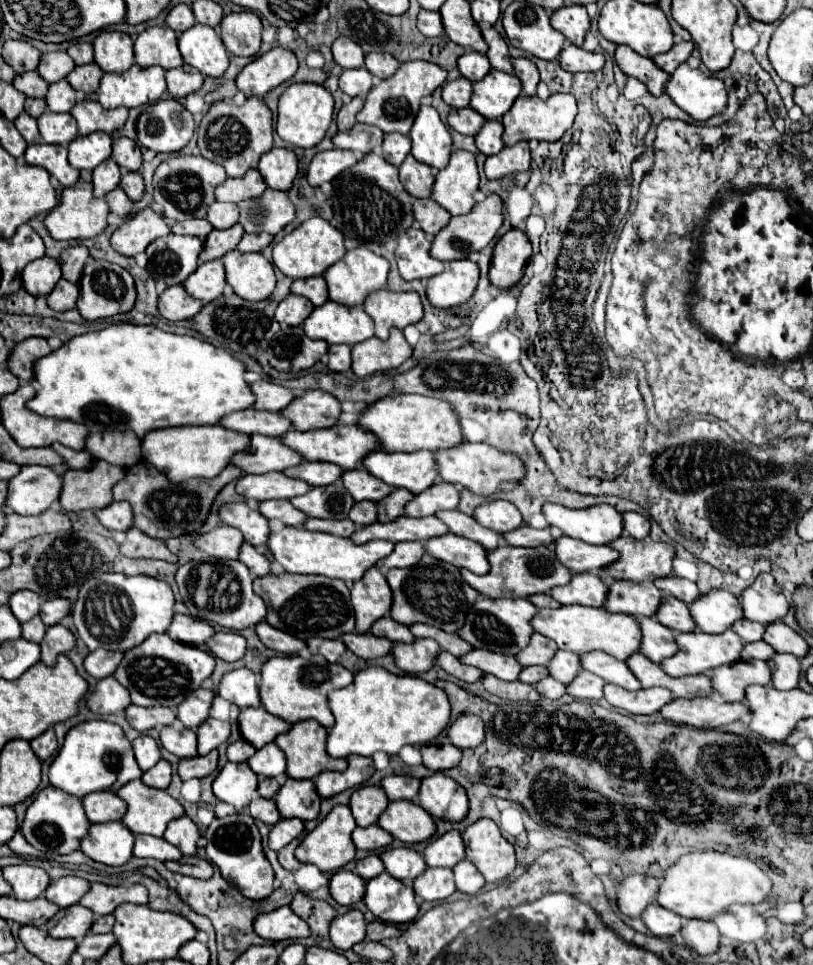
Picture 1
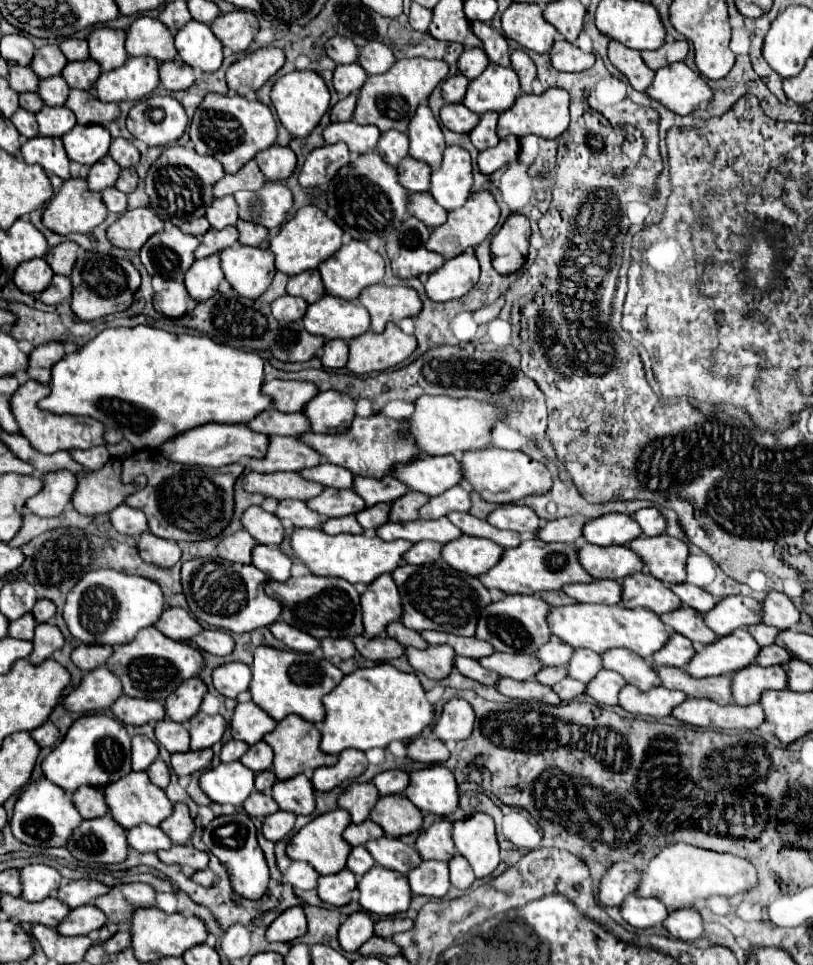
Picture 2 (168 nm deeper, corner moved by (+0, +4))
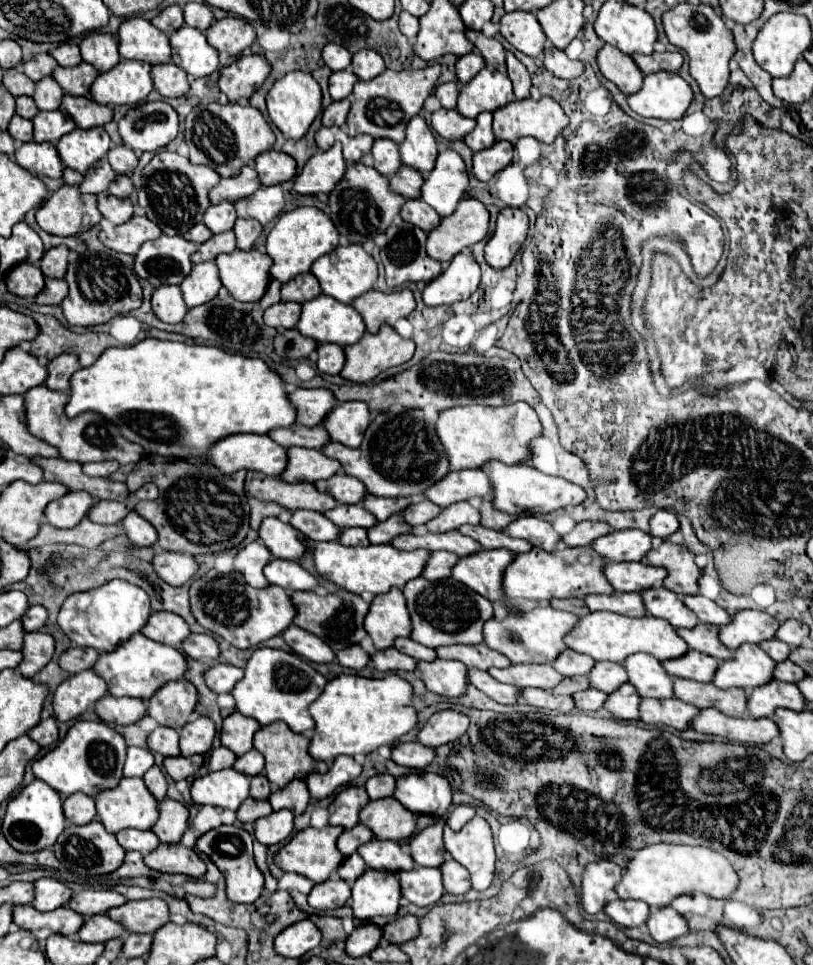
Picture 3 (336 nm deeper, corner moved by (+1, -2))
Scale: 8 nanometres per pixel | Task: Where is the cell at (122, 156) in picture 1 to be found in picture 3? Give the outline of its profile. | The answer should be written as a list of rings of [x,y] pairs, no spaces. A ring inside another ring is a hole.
[[[113,146],[109,152],[107,152],[107,160],[111,164],[111,168],[115,170],[115,174],[127,174],[131,176],[135,166],[137,166],[137,156],[131,148],[127,146]]]

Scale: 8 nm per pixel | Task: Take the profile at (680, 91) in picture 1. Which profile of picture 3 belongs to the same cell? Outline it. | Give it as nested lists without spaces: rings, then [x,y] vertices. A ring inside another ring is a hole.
[[[675,72],[647,74],[643,86],[627,96],[629,108],[643,118],[681,120],[693,100],[689,84]]]

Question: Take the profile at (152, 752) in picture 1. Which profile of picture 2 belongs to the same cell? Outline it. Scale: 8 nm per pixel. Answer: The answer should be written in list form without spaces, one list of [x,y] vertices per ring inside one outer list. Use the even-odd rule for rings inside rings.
[[[148,736],[132,738],[132,770],[146,770],[158,758],[158,746]]]

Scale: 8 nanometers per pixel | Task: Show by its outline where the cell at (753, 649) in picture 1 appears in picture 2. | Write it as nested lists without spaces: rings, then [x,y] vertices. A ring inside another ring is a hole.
[[[778,644],[760,648],[760,654],[756,656],[756,664],[760,664],[760,666],[774,666],[774,664],[782,664],[788,660],[790,660],[790,654]]]

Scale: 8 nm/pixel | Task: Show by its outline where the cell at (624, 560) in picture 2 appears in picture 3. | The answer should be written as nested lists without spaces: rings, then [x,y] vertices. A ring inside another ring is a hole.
[[[607,562],[605,576],[617,594],[643,592],[647,588],[653,588],[655,584],[663,584],[667,570],[649,564],[643,566],[641,562]]]

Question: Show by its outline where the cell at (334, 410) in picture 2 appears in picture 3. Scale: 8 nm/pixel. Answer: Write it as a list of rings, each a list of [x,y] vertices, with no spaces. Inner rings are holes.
[[[341,402],[329,412],[323,426],[327,428],[333,442],[359,448],[369,422],[371,412],[365,402]]]

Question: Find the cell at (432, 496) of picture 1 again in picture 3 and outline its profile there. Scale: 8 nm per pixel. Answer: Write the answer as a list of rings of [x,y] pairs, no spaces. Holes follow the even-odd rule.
[[[457,502],[443,508],[437,518],[427,522],[427,530],[433,534],[451,532],[463,524],[479,524],[479,520],[481,520],[479,510],[475,510],[469,502]]]

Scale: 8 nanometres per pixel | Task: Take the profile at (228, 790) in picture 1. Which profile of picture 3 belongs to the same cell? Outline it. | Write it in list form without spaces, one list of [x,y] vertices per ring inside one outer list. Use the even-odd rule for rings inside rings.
[[[227,768],[219,772],[209,772],[207,776],[195,778],[191,784],[191,798],[195,804],[211,804],[217,808],[237,810],[241,802],[249,796],[249,776]]]

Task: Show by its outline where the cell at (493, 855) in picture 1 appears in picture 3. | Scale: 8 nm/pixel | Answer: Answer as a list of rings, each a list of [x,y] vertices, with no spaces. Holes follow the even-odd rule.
[[[473,816],[459,832],[453,832],[445,824],[443,844],[445,844],[445,850],[453,856],[453,860],[457,860],[461,866],[465,866],[469,870],[471,886],[475,890],[485,890],[485,888],[491,886],[491,882],[495,878],[495,848],[493,848],[491,828],[489,828],[489,824],[481,816]]]

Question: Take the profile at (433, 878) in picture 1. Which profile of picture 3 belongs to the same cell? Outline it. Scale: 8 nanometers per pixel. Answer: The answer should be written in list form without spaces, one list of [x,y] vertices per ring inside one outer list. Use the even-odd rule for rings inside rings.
[[[413,868],[399,872],[401,894],[415,906],[431,906],[443,896],[439,868]]]

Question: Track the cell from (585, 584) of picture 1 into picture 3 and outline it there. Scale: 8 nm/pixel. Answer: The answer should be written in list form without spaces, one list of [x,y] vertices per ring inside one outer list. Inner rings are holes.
[[[627,592],[627,594],[619,594],[619,596],[617,594],[587,596],[585,602],[587,602],[587,608],[591,612],[607,610],[607,612],[617,612],[617,614],[623,614],[629,618],[639,618],[639,616],[647,614],[645,604],[641,600],[641,594],[635,594],[635,592]]]

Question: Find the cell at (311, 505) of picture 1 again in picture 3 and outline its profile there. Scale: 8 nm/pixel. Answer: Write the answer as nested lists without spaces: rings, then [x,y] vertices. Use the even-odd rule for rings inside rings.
[[[339,504],[337,508],[325,512],[325,516],[327,516],[335,526],[339,526],[341,530],[343,530],[343,528],[353,528],[353,526],[371,528],[371,526],[377,524],[375,516],[371,516],[371,512],[367,512],[361,504],[355,504],[355,506]]]

